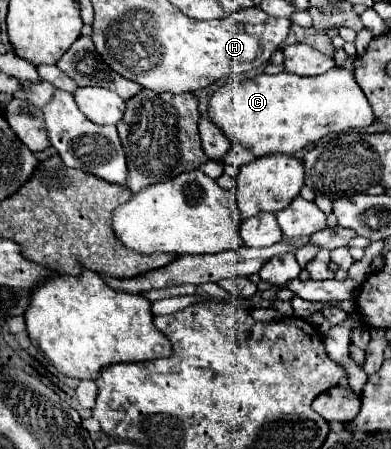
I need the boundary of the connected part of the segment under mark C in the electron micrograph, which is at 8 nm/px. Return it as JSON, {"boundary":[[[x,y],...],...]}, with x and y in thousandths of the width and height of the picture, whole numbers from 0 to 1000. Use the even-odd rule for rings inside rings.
{"boundary":[[[867,147],[847,151],[821,169],[795,169],[795,174],[714,160],[698,169],[662,165],[621,183],[601,183],[601,178],[581,183],[570,196],[560,196],[545,209],[529,254],[586,303],[591,316],[637,330],[657,352],[683,343],[754,343],[831,303],[864,301],[893,285],[934,285],[959,272],[959,254],[928,200],[913,192],[903,165],[887,151],[867,151]]]}

